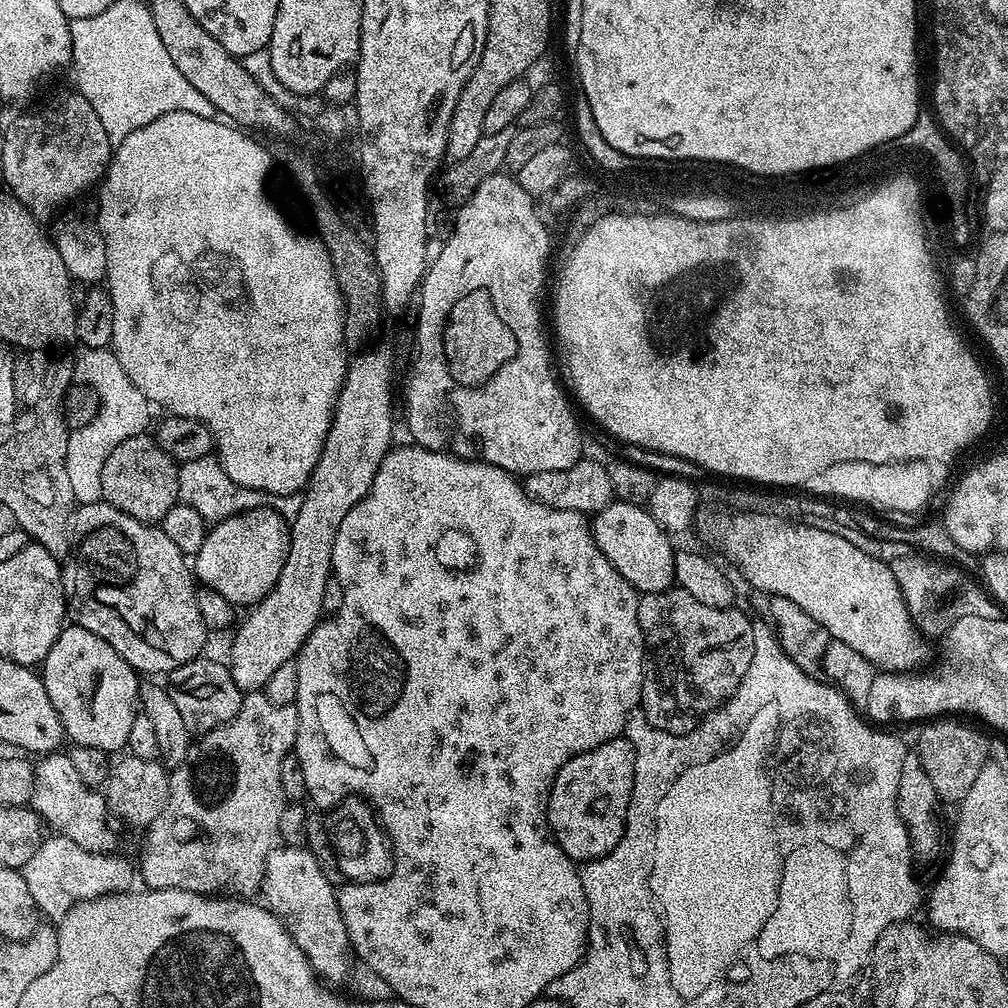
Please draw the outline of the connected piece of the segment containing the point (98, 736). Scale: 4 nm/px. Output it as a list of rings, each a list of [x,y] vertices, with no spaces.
[[[74,622],[69,623],[60,629],[54,646],[50,646],[50,654],[46,654],[42,679],[46,694],[64,727],[65,737],[73,745],[93,747],[109,754],[119,753],[127,745],[130,726],[138,714],[138,673],[120,657],[114,646],[110,646],[110,642],[98,638],[98,634],[90,634],[90,630],[79,628]]]

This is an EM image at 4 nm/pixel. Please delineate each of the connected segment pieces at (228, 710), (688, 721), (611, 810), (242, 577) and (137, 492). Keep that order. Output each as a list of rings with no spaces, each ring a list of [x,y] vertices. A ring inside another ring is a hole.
[[[197,658],[178,666],[167,677],[166,684],[170,698],[174,698],[174,706],[178,706],[178,714],[182,714],[182,722],[186,722],[189,733],[203,734],[214,730],[218,726],[230,723],[240,713],[240,704],[244,701],[245,693],[234,682],[232,671],[228,669],[227,663],[216,660],[204,660]]]
[[[679,586],[661,592],[646,592],[640,596],[638,626],[644,635],[646,659],[639,707],[650,726],[681,736],[683,732],[694,730],[705,716],[716,711],[721,704],[725,704],[738,690],[754,658],[753,617],[739,612],[738,608],[706,606],[698,602],[698,598],[686,594],[686,590]]]
[[[626,738],[607,740],[594,750],[570,758],[558,770],[552,788],[548,791],[548,826],[556,844],[570,859],[577,862],[596,860],[618,846],[624,833],[626,814],[634,786],[636,751]]]
[[[271,506],[255,508],[249,512],[240,512],[225,520],[213,523],[208,530],[208,537],[202,542],[202,550],[194,557],[194,576],[203,587],[218,590],[222,598],[237,606],[255,606],[259,604],[278,582],[282,566],[286,566],[286,554],[290,550],[290,524],[281,513]]]
[[[155,435],[126,438],[126,442],[106,458],[106,466],[102,466],[103,503],[130,514],[130,518],[143,524],[155,525],[181,499],[180,472],[176,468],[179,468],[177,461],[162,450]]]

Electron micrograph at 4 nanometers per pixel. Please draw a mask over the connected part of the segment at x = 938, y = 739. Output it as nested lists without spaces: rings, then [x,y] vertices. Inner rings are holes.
[[[940,718],[935,722],[925,723],[921,727],[924,729],[920,732],[920,745],[918,745],[920,761],[926,774],[930,774],[930,782],[934,782],[934,790],[944,802],[964,800],[966,794],[970,794],[970,786],[974,786],[975,780],[978,779],[978,770],[982,770],[982,766],[990,760],[987,738],[978,729],[971,728],[968,724],[959,724],[959,722],[961,721],[956,718]]]

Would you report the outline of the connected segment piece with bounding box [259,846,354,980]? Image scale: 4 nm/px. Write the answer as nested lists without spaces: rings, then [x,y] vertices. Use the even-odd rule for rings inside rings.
[[[287,846],[273,847],[272,853],[268,855],[268,861],[264,864],[264,880],[260,884],[259,895],[264,896],[262,899],[263,907],[267,908],[272,915],[277,916],[280,923],[284,925],[287,932],[292,935],[292,940],[302,950],[302,954],[308,960],[308,965],[312,968],[312,971],[316,973],[317,977],[323,978],[324,976],[328,980],[344,980],[353,971],[352,960],[354,964],[354,953],[352,950],[352,943],[348,941],[348,931],[346,930],[346,922],[342,918],[340,913],[340,907],[336,901],[336,888],[326,878],[326,874],[322,874],[322,870],[318,866],[318,862],[313,858],[312,853],[308,851],[307,847],[303,848],[289,848]]]

